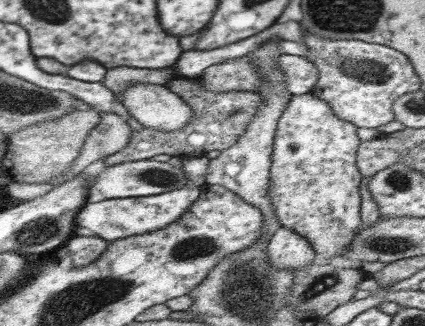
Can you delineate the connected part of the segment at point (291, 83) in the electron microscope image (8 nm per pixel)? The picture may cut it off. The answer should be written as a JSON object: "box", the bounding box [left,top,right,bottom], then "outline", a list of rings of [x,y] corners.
{"box":[276,55,317,95],"outline":[[[281,55],[276,63],[284,77],[285,89],[289,90],[291,95],[307,93],[315,86],[317,69],[315,64],[303,56]]]}

